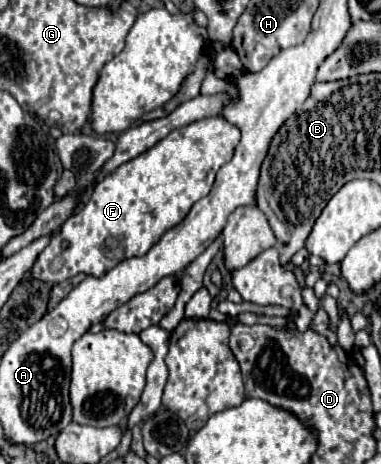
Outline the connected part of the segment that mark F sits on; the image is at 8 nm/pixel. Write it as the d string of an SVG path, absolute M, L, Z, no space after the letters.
M219 115L205 117L171 131L165 139L155 143L151 149L123 163L115 173L107 175L101 183L95 185L87 205L81 207L77 213L73 213L61 225L59 235L55 233L51 239L51 245L37 257L31 269L31 277L45 283L61 283L77 273L99 277L107 269L111 269L111 265L117 265L123 259L147 253L147 249L151 249L151 245L155 245L165 231L169 231L171 227L175 227L177 223L185 219L193 203L209 195L215 181L215 173L219 171L221 165L231 161L233 151L239 145L239 139L241 139L239 129Z

